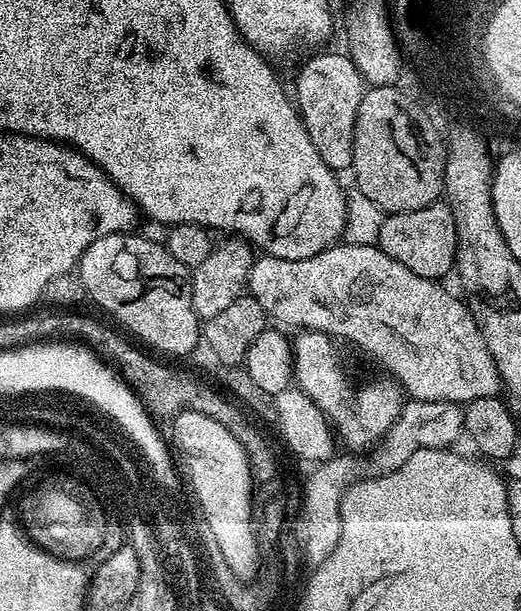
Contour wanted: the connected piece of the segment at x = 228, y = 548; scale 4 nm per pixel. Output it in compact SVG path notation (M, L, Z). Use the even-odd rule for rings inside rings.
M185 411L173 418L175 425L175 445L183 452L183 461L187 464L186 480L189 488L200 496L202 519L209 525L213 538L217 539L217 547L221 547L221 556L225 557L234 574L242 579L256 576L259 567L258 543L255 541L255 526L253 524L253 501L251 503L251 461L241 443L217 419L209 419L209 415L201 415L197 411Z

